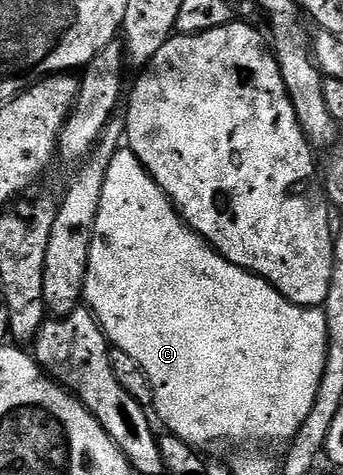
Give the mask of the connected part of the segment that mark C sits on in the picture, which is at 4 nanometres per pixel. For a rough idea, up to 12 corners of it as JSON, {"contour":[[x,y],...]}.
{"contour":[[129,146],[84,303],[167,432],[282,443],[326,312],[198,236]]}

